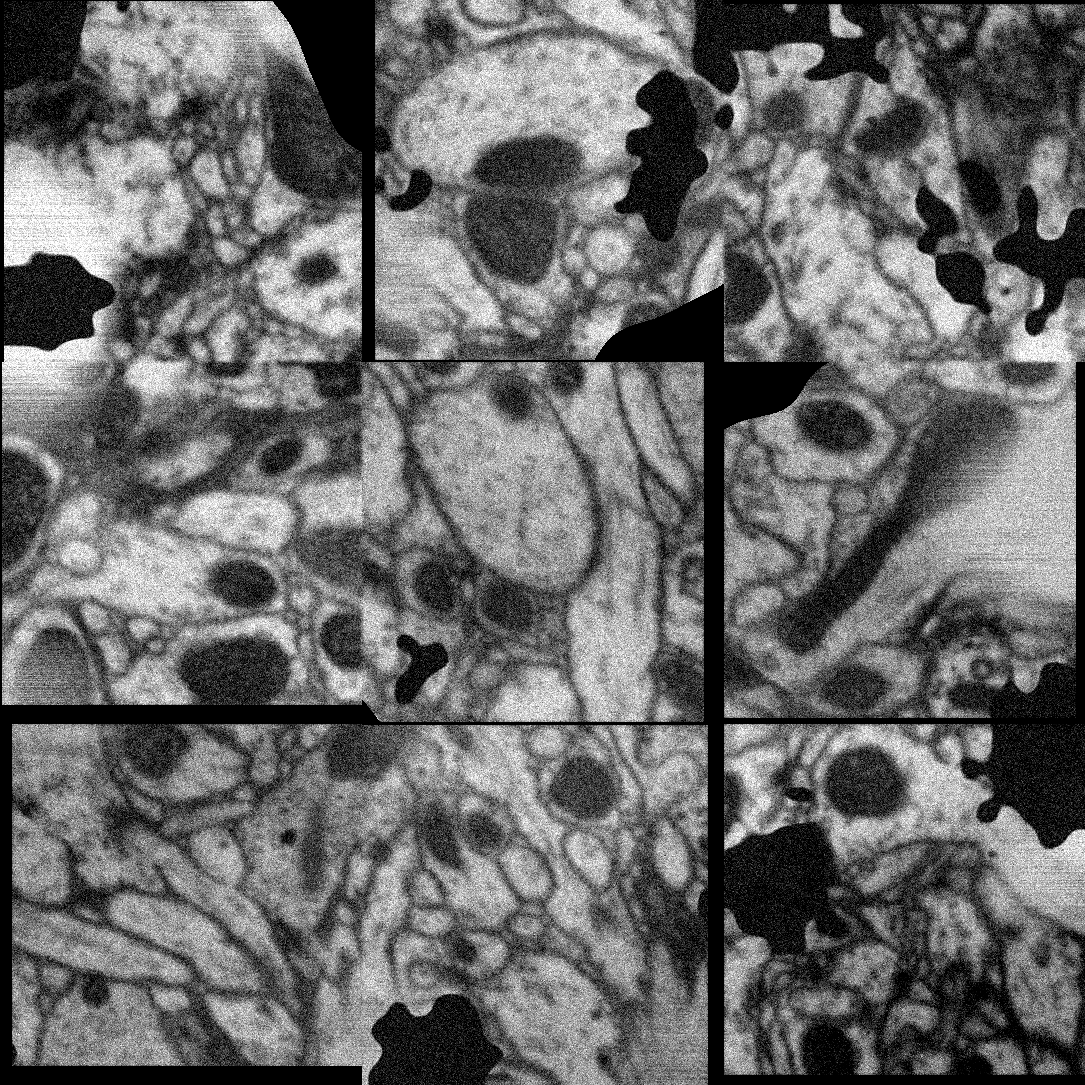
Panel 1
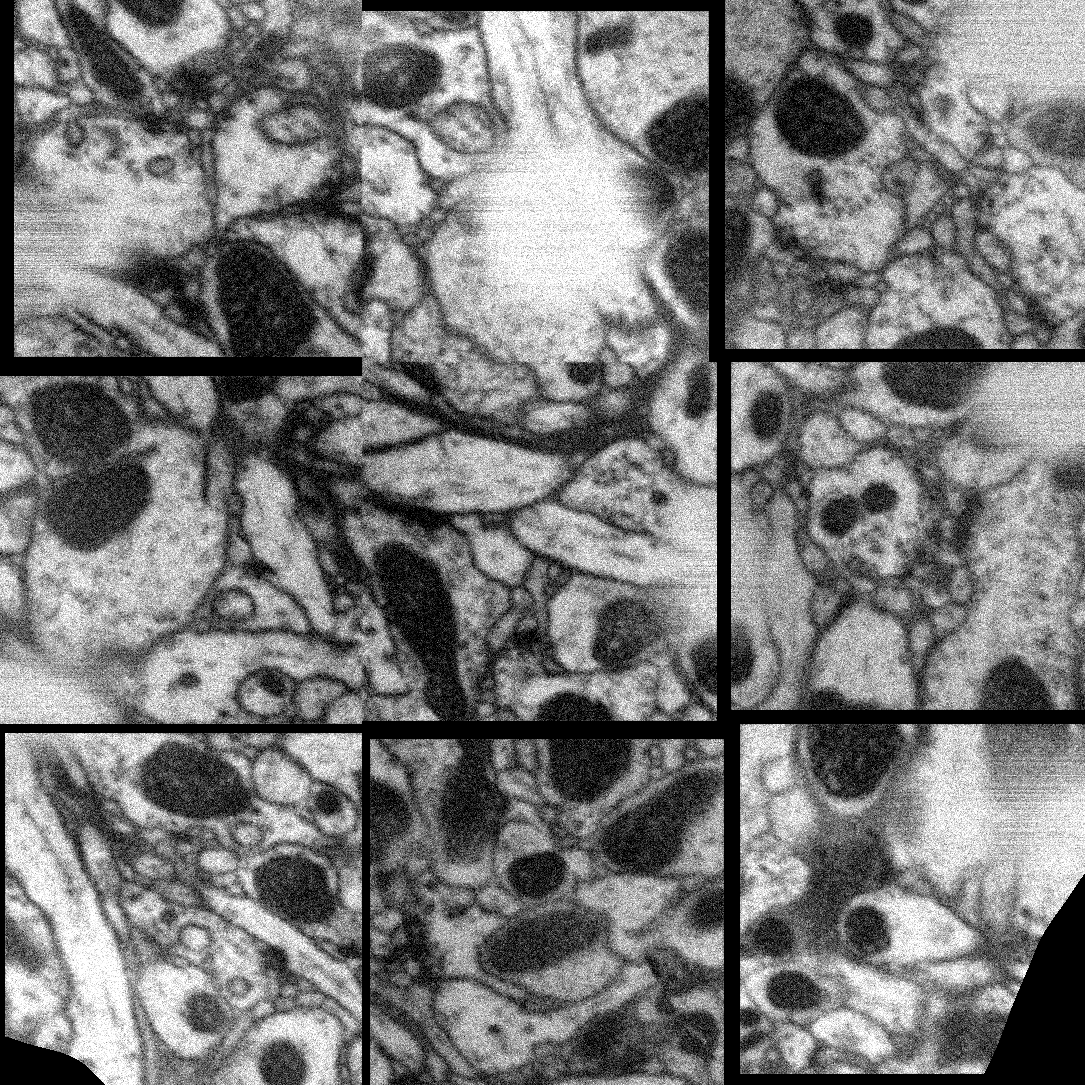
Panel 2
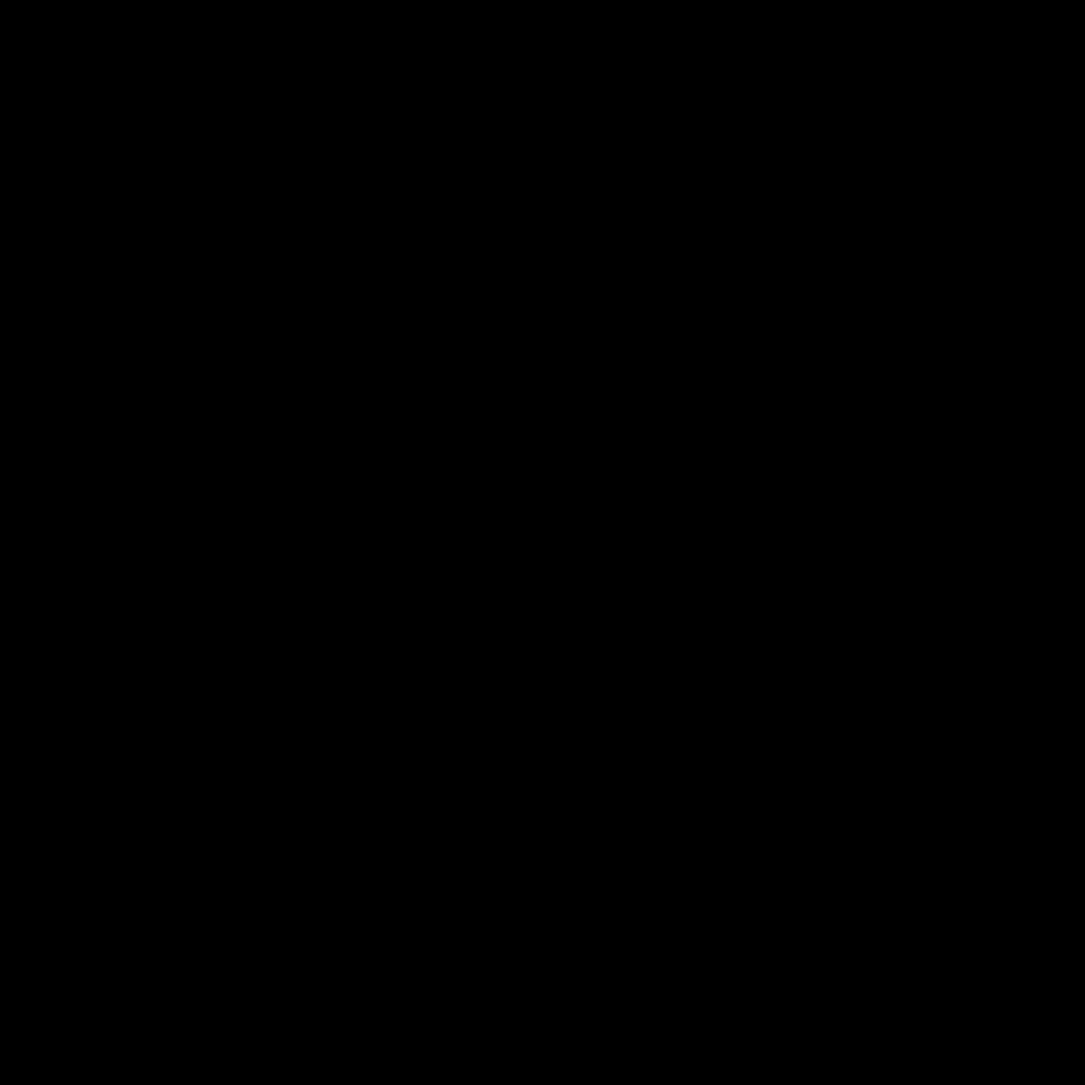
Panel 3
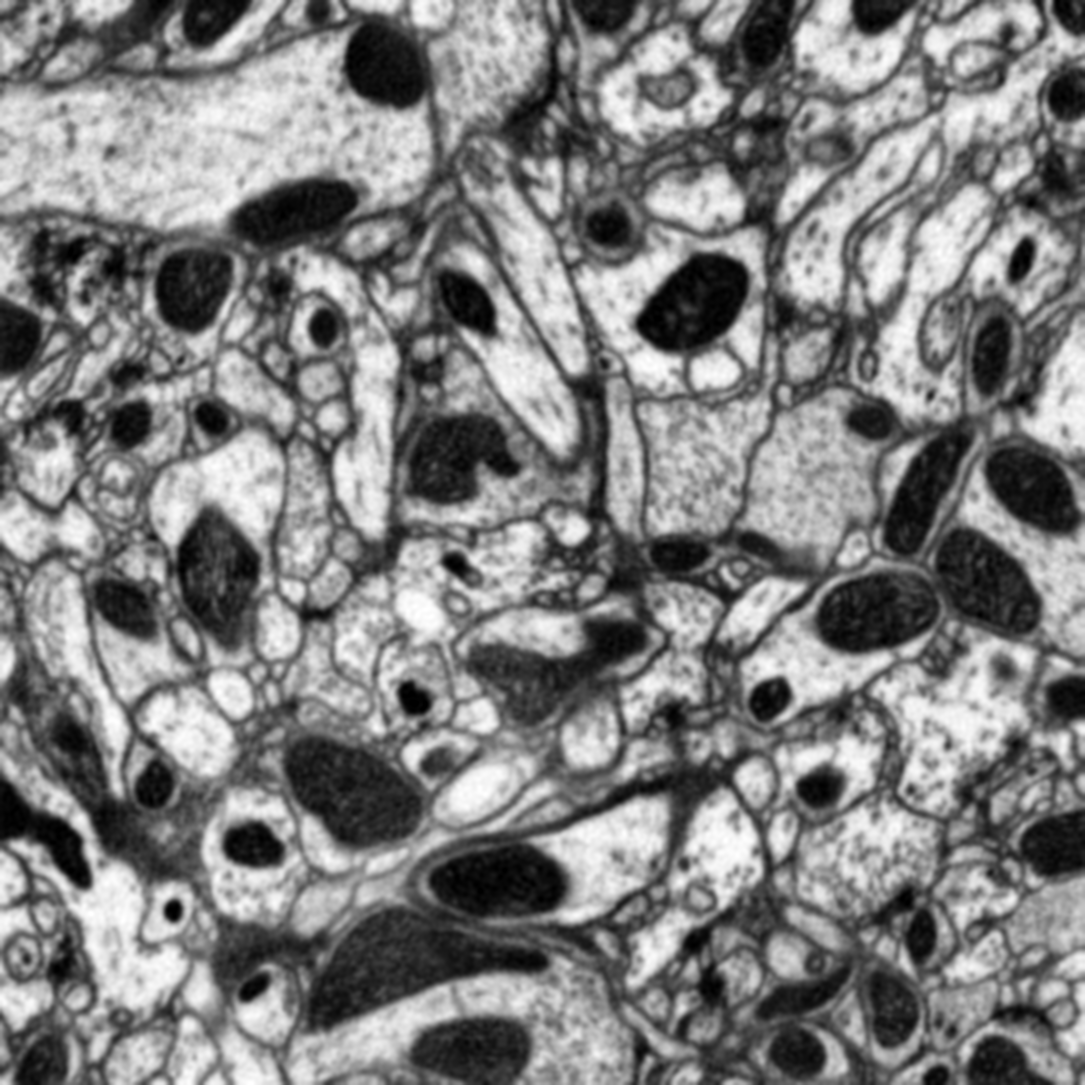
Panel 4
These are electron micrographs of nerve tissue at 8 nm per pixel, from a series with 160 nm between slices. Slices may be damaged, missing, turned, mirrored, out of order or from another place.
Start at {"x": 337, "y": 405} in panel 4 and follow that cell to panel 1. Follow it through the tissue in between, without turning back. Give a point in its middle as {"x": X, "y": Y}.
{"x": 424, "y": 893}

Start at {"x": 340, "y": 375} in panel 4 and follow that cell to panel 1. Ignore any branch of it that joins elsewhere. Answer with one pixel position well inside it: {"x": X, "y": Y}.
{"x": 435, "y": 922}

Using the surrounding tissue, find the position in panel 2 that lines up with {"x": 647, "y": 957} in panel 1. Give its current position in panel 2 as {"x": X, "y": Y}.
{"x": 132, "y": 784}

